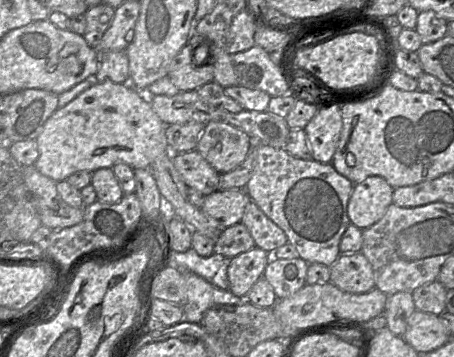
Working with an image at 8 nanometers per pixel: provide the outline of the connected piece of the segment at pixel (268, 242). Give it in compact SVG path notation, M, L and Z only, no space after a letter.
M253 201L247 204L241 223L249 230L255 246L266 252L274 252L288 243L284 231L270 220Z

